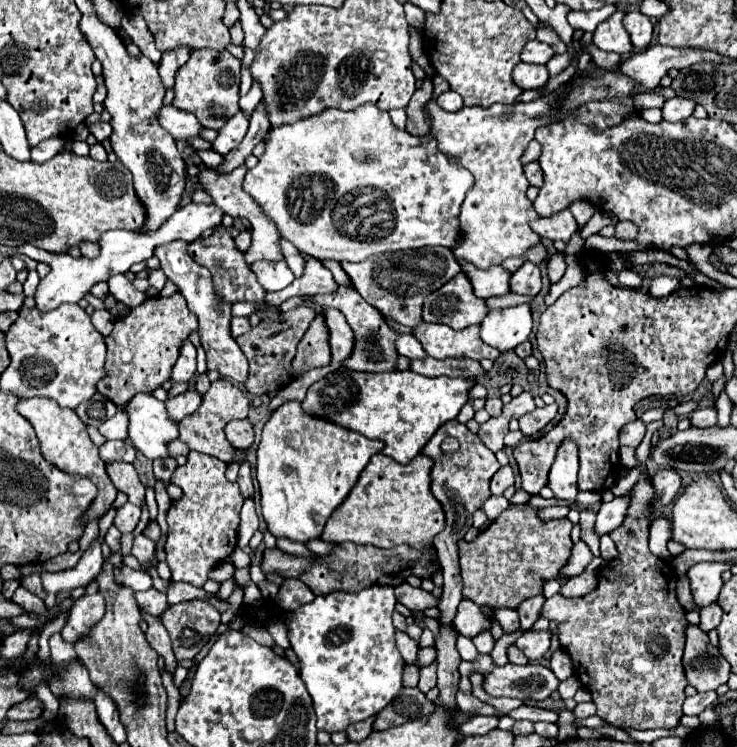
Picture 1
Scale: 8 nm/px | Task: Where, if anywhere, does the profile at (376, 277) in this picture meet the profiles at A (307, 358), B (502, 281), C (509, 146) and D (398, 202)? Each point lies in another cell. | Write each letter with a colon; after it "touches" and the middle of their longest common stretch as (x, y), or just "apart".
A: apart
B: touches (459, 265)
C: touches (453, 254)
D: touches (396, 251)

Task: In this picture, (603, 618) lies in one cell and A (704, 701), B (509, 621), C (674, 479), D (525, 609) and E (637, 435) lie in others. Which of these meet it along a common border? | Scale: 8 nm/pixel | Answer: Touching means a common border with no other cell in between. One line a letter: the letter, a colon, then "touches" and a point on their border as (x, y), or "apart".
A: touches (681, 706)
B: apart
C: touches (654, 496)
D: touches (542, 607)
E: touches (628, 445)

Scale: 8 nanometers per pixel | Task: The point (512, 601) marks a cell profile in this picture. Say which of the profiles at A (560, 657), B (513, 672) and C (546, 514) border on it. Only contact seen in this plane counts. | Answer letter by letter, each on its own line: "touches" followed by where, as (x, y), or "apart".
A: apart
B: apart
C: touches (548, 520)

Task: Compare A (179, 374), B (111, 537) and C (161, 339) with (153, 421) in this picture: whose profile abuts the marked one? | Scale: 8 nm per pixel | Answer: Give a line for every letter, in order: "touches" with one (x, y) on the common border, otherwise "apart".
A: apart
B: apart
C: touches (135, 395)

